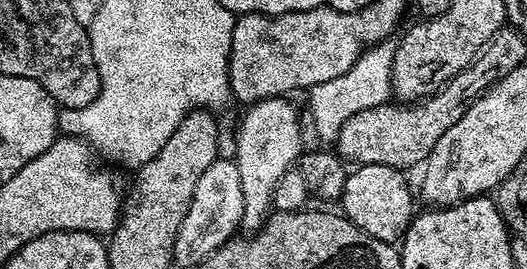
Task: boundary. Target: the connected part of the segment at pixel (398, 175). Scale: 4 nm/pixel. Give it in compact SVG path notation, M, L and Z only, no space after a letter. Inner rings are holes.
M386 164L357 165L349 173L342 196L338 200L339 205L344 205L342 207L344 217L349 218L362 232L374 236L374 240L382 240L393 244L399 243L403 239L404 233L408 231L408 225L411 224L414 217L414 209L412 210L414 190L413 187L412 190L408 187L408 182L404 177L406 177L405 171L395 170Z

